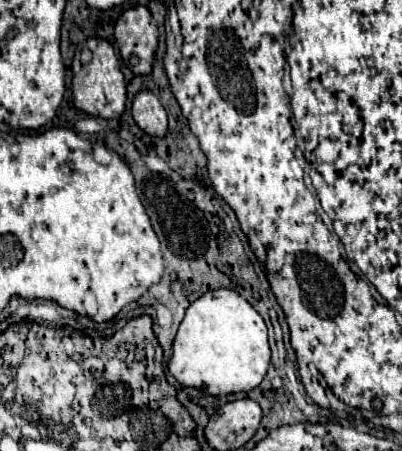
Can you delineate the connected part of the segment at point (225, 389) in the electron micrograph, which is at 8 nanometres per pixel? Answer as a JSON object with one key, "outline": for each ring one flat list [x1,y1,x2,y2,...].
{"outline":[[215,289,201,295,185,313,185,319,179,325,177,337,173,341,173,357,169,361,169,373,185,387,201,389,209,395,231,395,247,393,255,389,269,367,269,343,267,343,267,325,263,317,233,289]]}

